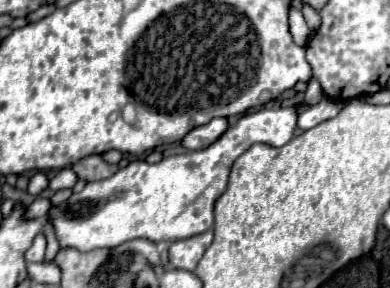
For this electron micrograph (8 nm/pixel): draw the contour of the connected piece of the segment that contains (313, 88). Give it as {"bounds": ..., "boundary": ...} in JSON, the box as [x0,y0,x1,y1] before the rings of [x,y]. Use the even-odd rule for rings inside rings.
{"bounds":[304,78,324,104],"boundary":[[[310,78],[310,80],[308,80],[308,90],[306,90],[304,102],[306,102],[306,104],[318,104],[322,98],[324,98],[324,92],[322,92],[320,84],[316,82],[316,78]]]}

